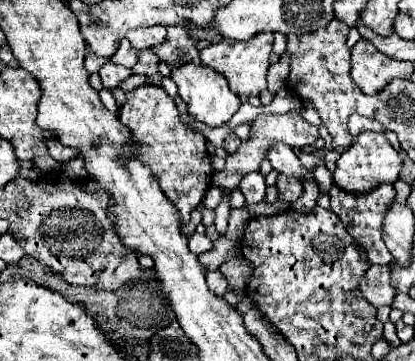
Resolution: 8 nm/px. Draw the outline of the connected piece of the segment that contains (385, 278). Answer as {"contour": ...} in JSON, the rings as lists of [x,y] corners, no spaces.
{"contour":[[[371,265],[369,271],[363,275],[359,289],[373,307],[391,305],[391,301],[395,297],[395,289],[391,287],[391,267],[389,265]]]}

